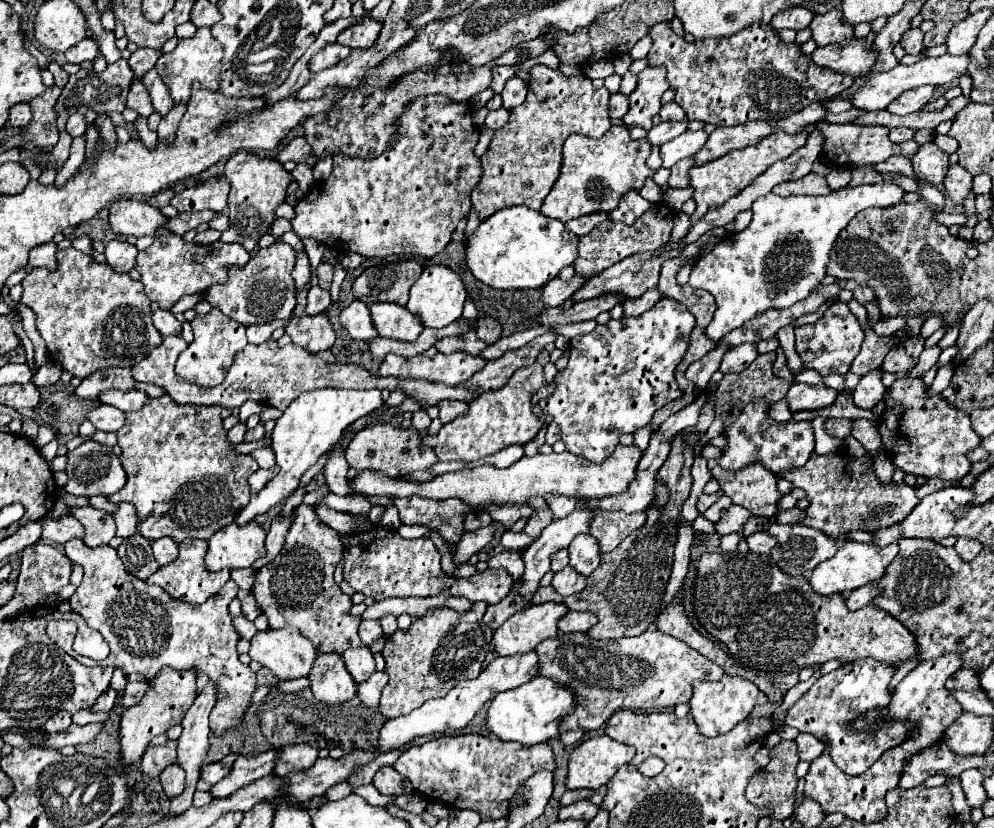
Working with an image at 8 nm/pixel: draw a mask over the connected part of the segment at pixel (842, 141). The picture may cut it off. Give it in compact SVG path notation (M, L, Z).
M819 122L817 128L825 136L823 144L823 158L833 162L835 166L873 166L879 162L885 162L889 156L905 156L913 158L919 150L919 144L915 140L893 144L889 140L889 128L885 126L857 126L857 124L827 124Z

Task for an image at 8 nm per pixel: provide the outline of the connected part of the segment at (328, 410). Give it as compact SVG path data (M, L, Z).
M323 388L323 390L311 390L307 394L301 394L297 400L289 404L289 408L283 412L283 416L275 422L275 428L271 432L271 448L275 452L275 460L279 466L279 472L275 478L259 492L253 494L249 504L239 512L235 518L237 524L245 524L253 520L259 514L265 514L269 508L285 500L289 494L295 492L299 486L299 478L305 474L309 466L317 462L317 458L325 452L329 452L335 442L341 438L341 434L359 418L367 416L369 412L383 406L381 392L375 390L335 390L335 388Z

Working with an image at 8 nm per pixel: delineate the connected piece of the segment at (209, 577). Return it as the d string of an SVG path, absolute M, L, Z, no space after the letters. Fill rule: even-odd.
M187 538L187 540L179 542L177 560L167 566L161 566L155 574L151 574L147 578L147 582L161 586L165 592L169 592L169 596L173 596L177 600L185 600L191 604L203 604L209 596L219 592L219 588L223 588L223 584L229 580L229 570L219 570L219 572L205 570L205 566L203 566L205 552L207 552L207 540Z

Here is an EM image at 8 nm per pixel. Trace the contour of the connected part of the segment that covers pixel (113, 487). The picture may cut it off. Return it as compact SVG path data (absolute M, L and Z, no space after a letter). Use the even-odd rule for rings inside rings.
M87 440L83 442L81 446L77 446L73 452L67 452L67 484L63 486L65 492L69 494L75 494L75 496L93 496L93 494L101 494L101 496L111 496L115 492L119 492L123 488L123 484L127 482L125 478L125 472L123 472L123 466L119 462L119 458L115 454L109 454L113 452L109 446L105 444L99 444L95 440Z

